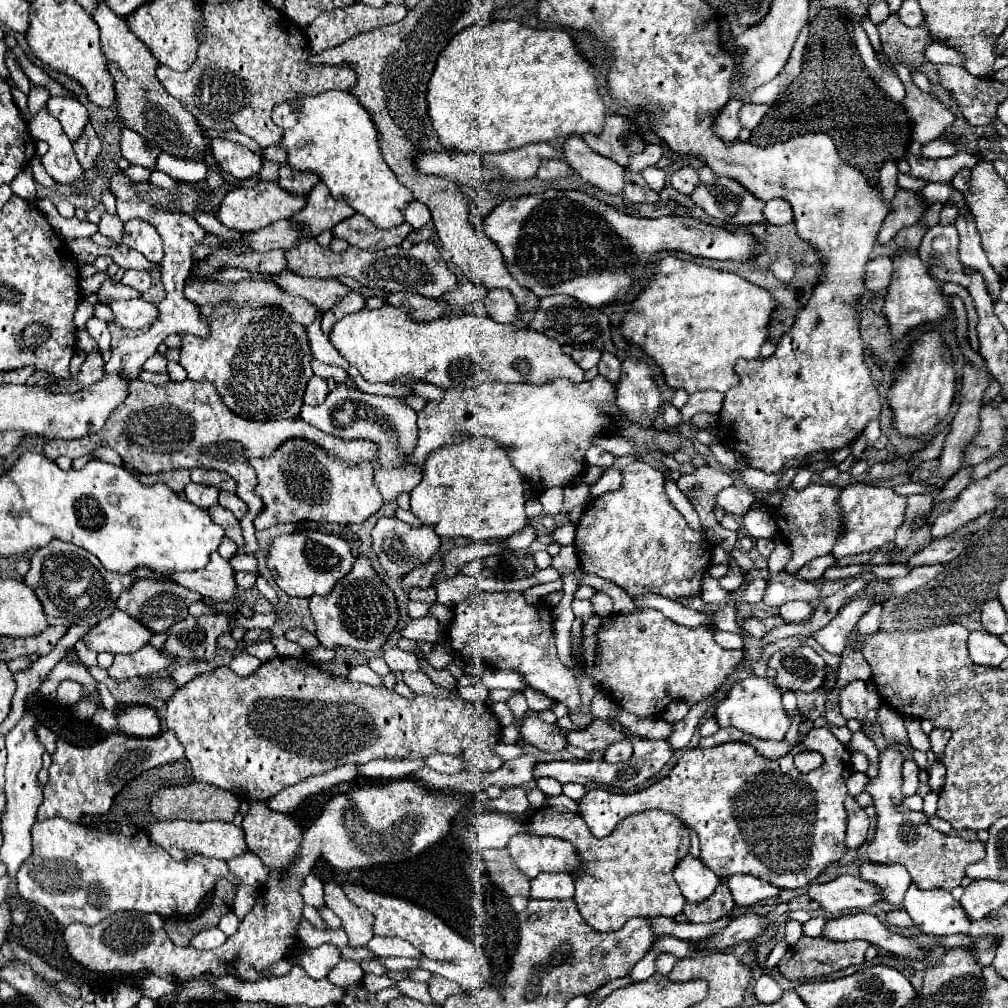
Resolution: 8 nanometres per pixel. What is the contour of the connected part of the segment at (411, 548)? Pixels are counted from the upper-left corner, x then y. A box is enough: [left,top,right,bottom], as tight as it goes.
[372,517,440,577]

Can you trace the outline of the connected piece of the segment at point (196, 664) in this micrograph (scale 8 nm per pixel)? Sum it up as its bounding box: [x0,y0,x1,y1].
[172,661,218,687]

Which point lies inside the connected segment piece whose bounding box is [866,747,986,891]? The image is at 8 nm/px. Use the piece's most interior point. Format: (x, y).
(935, 861)

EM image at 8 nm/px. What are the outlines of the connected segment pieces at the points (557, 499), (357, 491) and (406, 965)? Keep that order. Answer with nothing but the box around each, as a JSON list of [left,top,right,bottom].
[[538,487,562,515],[250,439,384,531],[378,957,419,971]]

